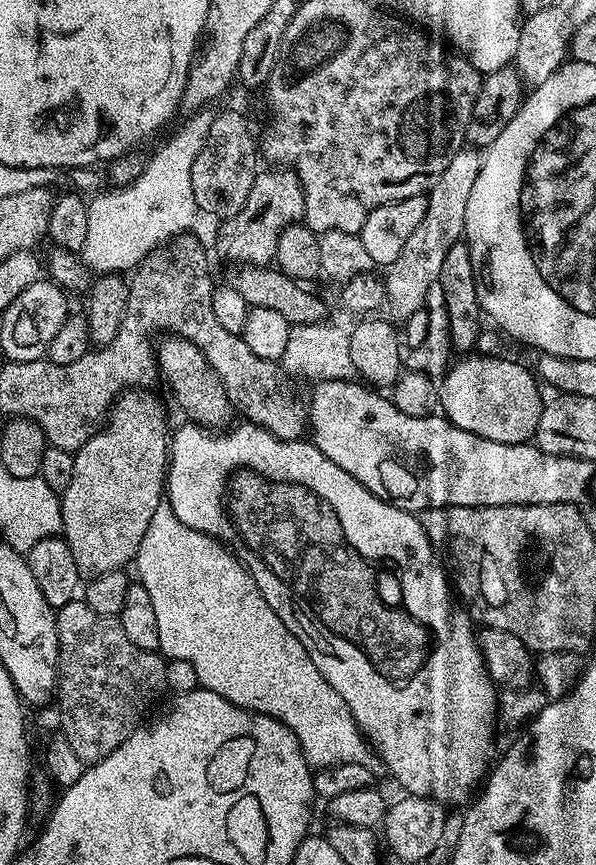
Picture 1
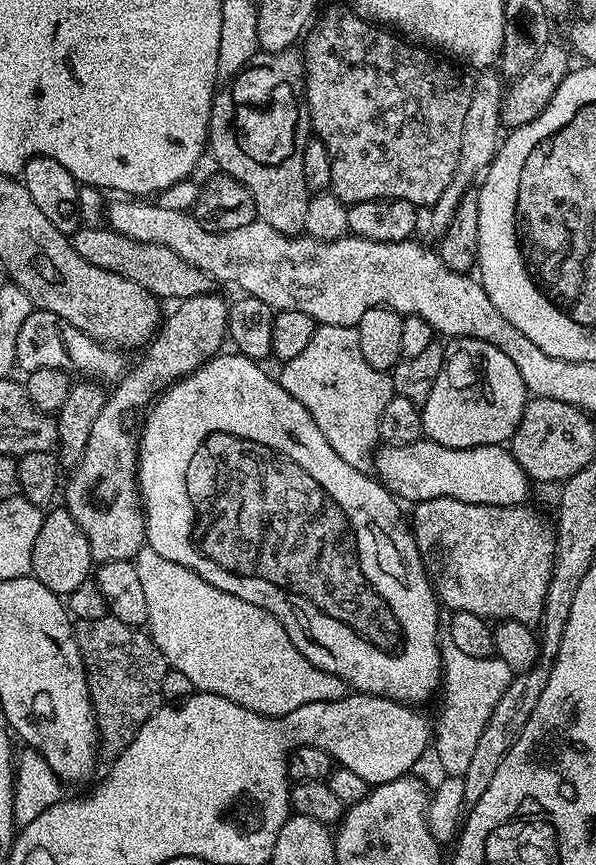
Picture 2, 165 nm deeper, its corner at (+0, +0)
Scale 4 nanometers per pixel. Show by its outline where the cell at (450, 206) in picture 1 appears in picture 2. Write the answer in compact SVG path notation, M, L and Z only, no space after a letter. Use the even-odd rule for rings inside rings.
M484 70L479 73L480 76L471 85L472 97L470 106L466 109L466 118L462 125L462 150L458 154L458 166L450 186L442 190L436 204L431 205L432 224L436 230L443 230L454 218L454 210L458 210L458 202L464 196L464 193L473 187L472 179L479 177L487 168L492 165L492 160L496 157L496 151L499 150L502 143L502 125L500 122L500 106L504 100L505 85L500 84L501 77L495 71Z

